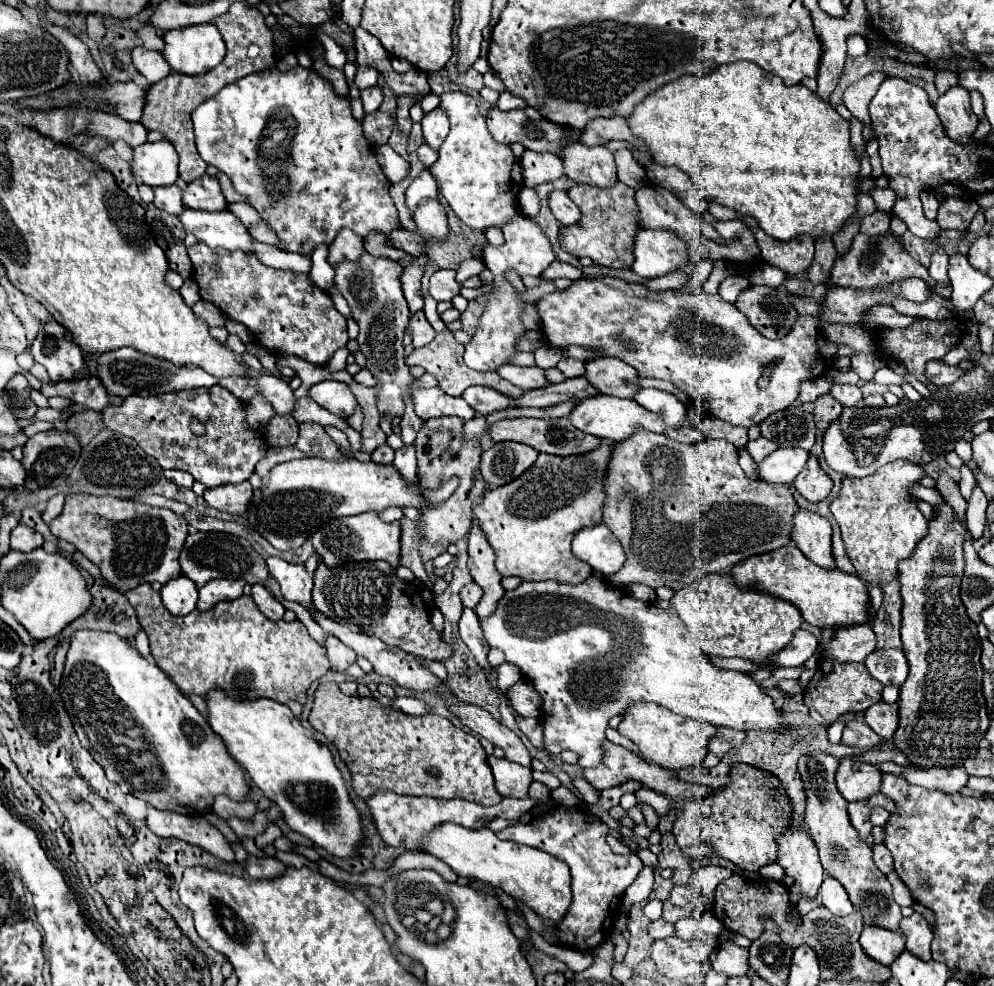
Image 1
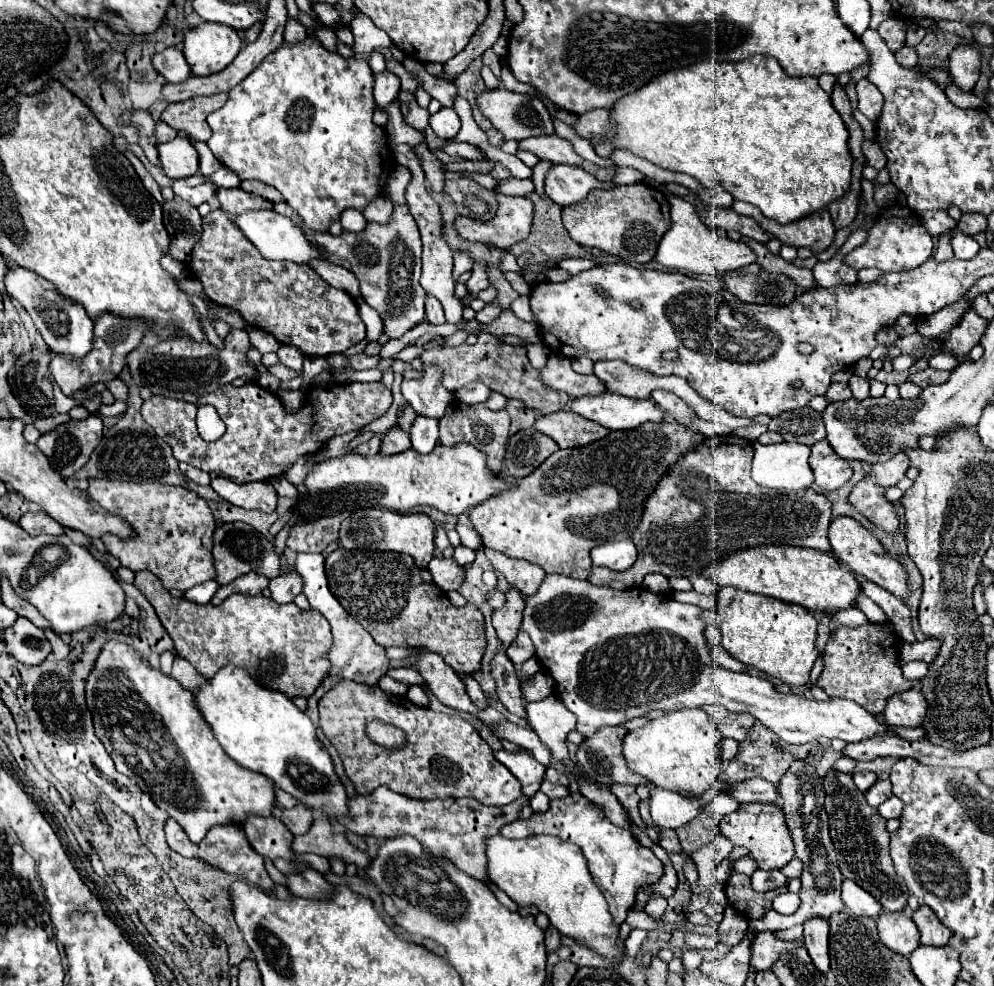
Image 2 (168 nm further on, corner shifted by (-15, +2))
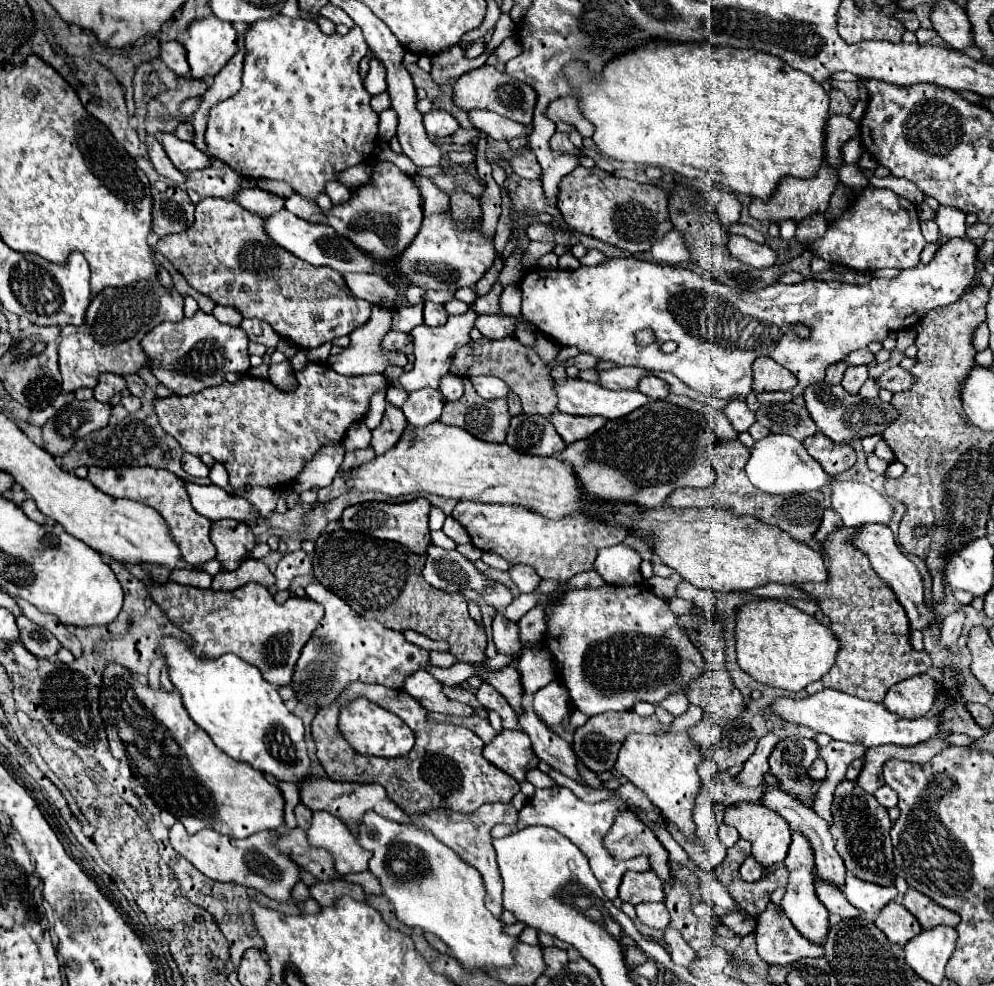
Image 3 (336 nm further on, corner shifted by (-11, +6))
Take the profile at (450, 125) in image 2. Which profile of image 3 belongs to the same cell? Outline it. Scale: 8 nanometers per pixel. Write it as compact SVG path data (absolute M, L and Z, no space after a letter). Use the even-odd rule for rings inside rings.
M431 110L423 116L425 122L425 130L429 136L451 136L457 132L459 122L449 114L449 112L439 112L439 110Z

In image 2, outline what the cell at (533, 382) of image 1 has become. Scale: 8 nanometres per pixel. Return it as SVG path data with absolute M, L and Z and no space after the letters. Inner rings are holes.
M549 354L545 368L541 368L539 372L541 372L543 384L569 394L571 398L605 392L605 386L599 378L595 378L593 374L589 374L589 376L577 374L571 368L571 360L565 356L559 356L559 354Z

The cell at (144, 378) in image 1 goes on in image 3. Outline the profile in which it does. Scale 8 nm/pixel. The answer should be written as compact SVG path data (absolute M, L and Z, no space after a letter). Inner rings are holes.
M197 310L195 316L183 318L179 322L161 322L141 340L141 346L149 356L149 368L157 380L179 396L201 392L209 386L219 386L225 382L227 372L247 372L247 344L249 338L239 326L235 328L221 324L213 314L205 314L203 310Z

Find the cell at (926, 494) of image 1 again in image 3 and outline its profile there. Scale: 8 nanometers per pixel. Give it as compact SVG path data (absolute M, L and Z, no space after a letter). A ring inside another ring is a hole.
M874 453L867 456L868 468L879 475L884 476L889 466L887 462L878 458Z

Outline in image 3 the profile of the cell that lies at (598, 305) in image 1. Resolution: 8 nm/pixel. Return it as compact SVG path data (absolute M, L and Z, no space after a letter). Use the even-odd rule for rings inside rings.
M967 238L963 240L951 240L947 244L943 244L937 252L935 252L935 258L923 266L915 266L915 268L909 268L909 270L903 270L897 278L893 280L887 280L887 278L873 278L869 284L865 286L855 286L855 284L845 284L845 282L823 282L823 280L803 280L799 284L781 284L781 282L775 282L763 290L755 290L755 292L749 292L749 290L739 290L739 288L729 288L725 284L719 284L717 280L713 278L707 278L707 276L701 276L701 274L695 274L691 270L683 270L683 268L675 268L675 266L661 266L661 264L651 264L651 262L643 262L643 260L637 260L637 258L611 258L611 260L605 260L603 264L599 266L579 266L577 270L545 270L545 268L533 268L529 270L523 280L521 280L521 290L523 290L523 310L521 314L533 322L543 334L551 336L555 342L559 342L561 346L575 346L579 348L579 352L585 352L585 354L593 354L597 356L599 360L609 360L609 362L615 362L617 366L643 366L651 372L671 372L675 374L679 380L683 380L687 386L691 386L693 390L699 390L707 396L713 396L713 398L739 398L739 396L747 396L753 392L753 362L761 356L767 356L775 362L779 362L783 368L791 370L791 374L795 374L797 378L797 386L791 388L791 390L785 390L785 392L761 392L757 394L759 402L765 404L765 402L789 402L793 396L803 396L805 388L809 384L815 384L815 382L823 382L825 378L825 368L829 364L835 364L835 362L841 362L849 356L849 352L857 350L857 348L867 348L871 342L883 342L887 338L889 332L897 332L897 330L903 330L903 328L909 328L909 326L915 326L921 318L921 314L929 312L931 308L939 308L939 306L949 306L953 304L955 300L961 298L961 294L967 290L967 286L973 282L975 278L975 258L977 258L977 246L973 246ZM791 322L805 322L809 328L811 328L811 338L799 338L793 334L793 330L789 328ZM641 328L651 328L657 336L657 340L649 346L637 346L635 342L635 332L641 330ZM667 340L673 340L677 342L677 350L673 354L663 354L661 352L661 344L665 344Z

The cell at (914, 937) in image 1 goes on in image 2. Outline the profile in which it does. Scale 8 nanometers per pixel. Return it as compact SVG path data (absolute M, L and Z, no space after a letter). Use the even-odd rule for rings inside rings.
M921 906L913 914L913 922L917 924L917 928L921 932L923 946L937 946L937 948L947 946L947 942L951 938L951 930L939 922L939 918L935 916L935 912L931 912L931 908Z

